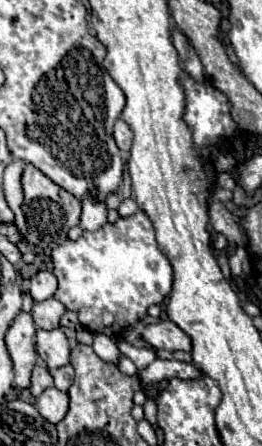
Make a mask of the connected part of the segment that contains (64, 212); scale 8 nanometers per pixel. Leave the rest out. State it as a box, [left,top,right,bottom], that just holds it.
[22,163,82,245]

